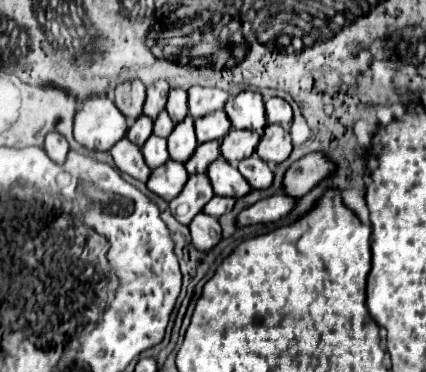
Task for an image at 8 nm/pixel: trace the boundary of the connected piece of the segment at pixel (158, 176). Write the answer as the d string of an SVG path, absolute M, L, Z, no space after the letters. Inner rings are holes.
M168 160L162 166L158 166L158 168L152 170L146 186L154 194L158 194L166 202L170 202L172 198L176 198L182 192L186 180L188 180L188 172L186 172L184 164L176 162L176 160Z

